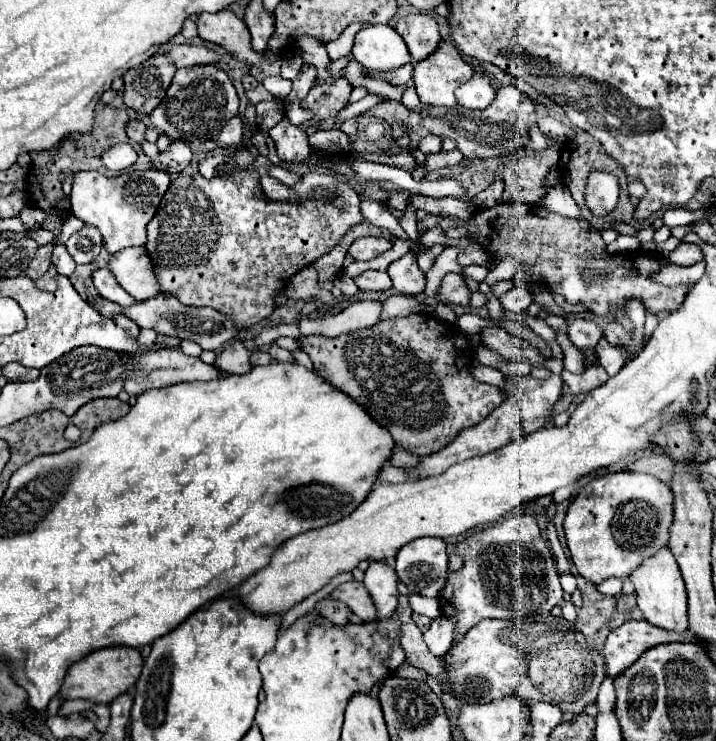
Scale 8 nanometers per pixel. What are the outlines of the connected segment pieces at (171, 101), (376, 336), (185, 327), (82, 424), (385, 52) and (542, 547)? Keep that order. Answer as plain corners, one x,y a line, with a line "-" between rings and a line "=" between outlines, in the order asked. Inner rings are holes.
192,67
192,69
178,69
172,85
166,91
166,97
162,99
162,103
148,115
150,125
156,127
158,131
162,131
164,135
168,135
170,139
184,139
192,149
202,149
204,143
212,141
218,137
220,129
238,113
238,95
236,89
230,81
230,77
220,69
220,67
=
416,313
404,319
382,321
374,329
354,331
336,339
312,335
300,339
300,343
302,349
310,355
314,371
320,377
364,407
364,411
368,411
368,415
380,427
388,429
396,447
402,447
404,451
418,457
444,449
462,429
480,423
504,401
504,393
498,387
480,383
472,377
468,367
472,365
472,347
464,333
454,323
442,321
432,313
-
362,343
374,343
378,349
368,353
362,349
=
156,295
156,297
152,297
152,299
138,301
136,305
128,307
128,309
122,309
122,307
116,305
116,303
98,297
98,299
96,299
96,309
98,309
104,317
112,317
114,313
122,313
122,315
126,315
128,319
132,319
138,327
150,327
150,329
154,329
156,333
170,335
170,337
178,337
178,339
192,339
192,341
196,341
202,349
212,349
212,351
222,349
224,343
228,343
232,337
238,335
238,327
236,327
236,323
232,321
230,315
218,313
218,311
212,309
212,307
186,307
186,305
182,305
174,295
=
118,397
88,401
72,417
72,423
82,431
78,443
84,443
94,433
94,429
100,427
102,423
106,423
106,421
118,421
128,411
130,411
130,405
128,403
122,403
=
390,25
362,27
354,39
352,53
368,71
398,69
410,61
406,43
=
516,515
506,521
500,521
492,527
486,527
472,537
466,537
454,549
460,557
464,557
464,565
460,571
448,571
446,585
440,591
440,607
442,613
456,619
454,627
454,643
458,643
476,623
482,619
512,619
512,617
534,617
552,611
562,601
562,587
556,571
554,557
540,535
538,523
530,515

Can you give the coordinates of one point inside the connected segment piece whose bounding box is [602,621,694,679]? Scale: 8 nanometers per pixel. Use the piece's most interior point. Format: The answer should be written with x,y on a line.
626,643

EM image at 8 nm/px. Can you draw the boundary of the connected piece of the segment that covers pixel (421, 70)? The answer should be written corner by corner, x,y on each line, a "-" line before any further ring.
442,41
434,55
414,65
416,93
420,101
428,105
442,107
458,105
454,91
462,83
468,83
472,75
474,75
472,67
464,63
458,49
448,41

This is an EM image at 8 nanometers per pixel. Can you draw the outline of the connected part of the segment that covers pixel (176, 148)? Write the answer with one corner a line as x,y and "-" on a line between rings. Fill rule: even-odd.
174,141
170,145
170,151
162,151
160,157
154,161
154,169
166,171
166,173
180,173
192,159
192,151
184,141

